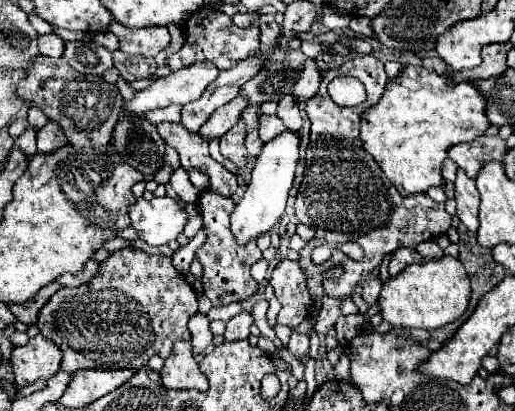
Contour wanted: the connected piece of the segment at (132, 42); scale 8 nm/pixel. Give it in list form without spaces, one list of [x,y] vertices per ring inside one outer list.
[[[113,22],[109,26],[109,31],[119,38],[121,50],[125,54],[157,56],[161,50],[165,50],[169,46],[169,40],[171,40],[165,26],[153,26],[153,28],[145,28],[145,30],[129,30],[127,26]]]

